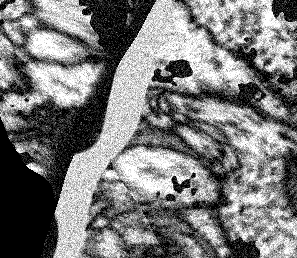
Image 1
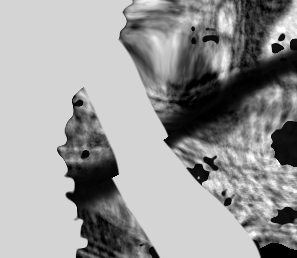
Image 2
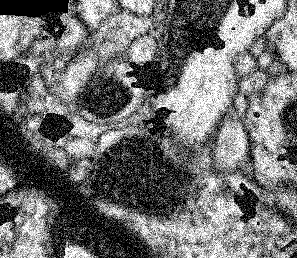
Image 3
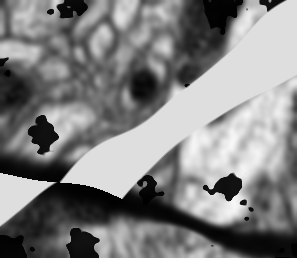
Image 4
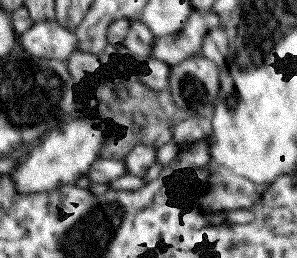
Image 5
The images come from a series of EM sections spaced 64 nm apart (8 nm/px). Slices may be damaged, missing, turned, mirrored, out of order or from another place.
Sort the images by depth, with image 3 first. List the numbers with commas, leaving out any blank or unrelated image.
3, 2, 5, 4, 1

